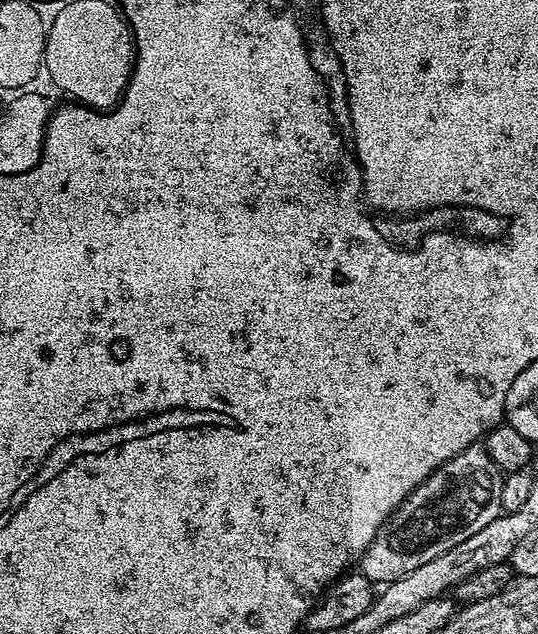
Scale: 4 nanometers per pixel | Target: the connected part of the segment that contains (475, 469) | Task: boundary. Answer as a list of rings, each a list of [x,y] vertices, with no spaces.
[[[483,445],[468,446],[458,452],[458,456],[446,460],[446,464],[442,464],[430,477],[422,480],[422,484],[418,484],[418,488],[414,488],[414,492],[410,492],[406,500],[402,500],[400,507],[384,521],[372,543],[363,550],[358,559],[359,573],[365,574],[373,584],[387,584],[414,572],[414,568],[422,568],[422,564],[434,560],[434,556],[450,552],[454,544],[462,544],[462,540],[474,536],[474,532],[482,532],[482,528],[486,528],[490,520],[500,517],[502,513],[501,481],[502,471],[497,468],[496,461],[489,456]]]

